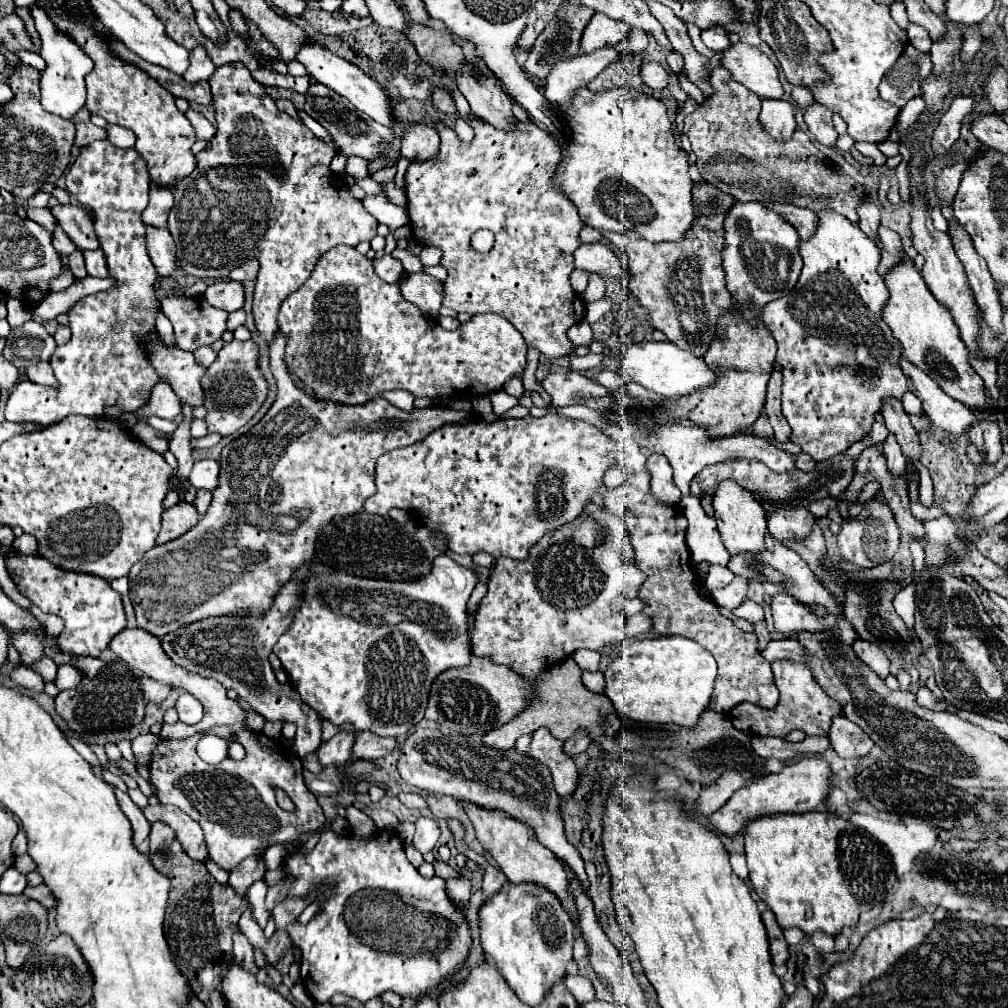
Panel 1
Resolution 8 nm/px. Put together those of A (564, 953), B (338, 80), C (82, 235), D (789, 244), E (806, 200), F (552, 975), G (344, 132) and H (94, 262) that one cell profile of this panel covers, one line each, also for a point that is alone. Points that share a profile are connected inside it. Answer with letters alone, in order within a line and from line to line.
A F
B
C
D
E
G
H

